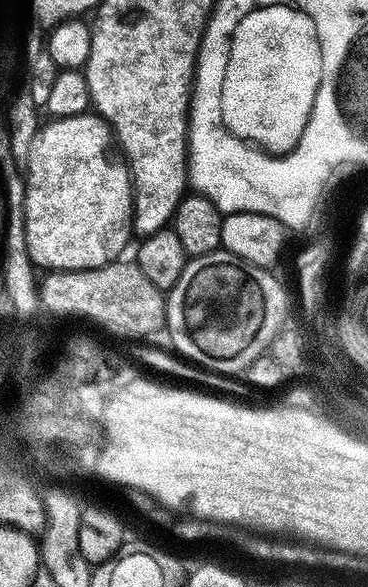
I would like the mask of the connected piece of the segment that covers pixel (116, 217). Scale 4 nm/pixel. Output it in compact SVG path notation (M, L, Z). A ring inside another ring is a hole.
M85 113L75 115L66 119L52 119L48 124L41 126L32 136L32 141L28 145L26 156L26 178L24 181L24 215L26 249L33 264L37 268L45 267L45 272L54 271L89 271L105 267L108 263L115 263L121 258L124 246L128 243L128 238L133 238L132 229L132 176L128 170L127 162L119 154L111 155L108 150L114 147L114 136L106 120L101 119L95 113Z

